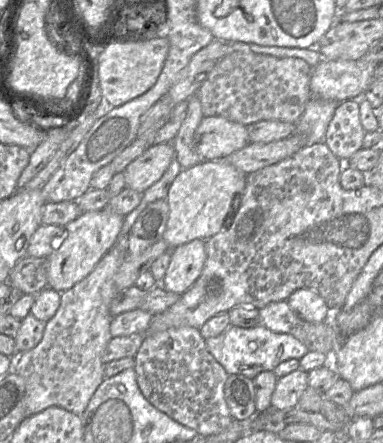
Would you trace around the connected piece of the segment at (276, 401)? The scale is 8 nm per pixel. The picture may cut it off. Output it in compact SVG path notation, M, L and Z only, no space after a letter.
M300 368L279 377L271 396L271 408L284 410L297 407L300 397L308 387L308 372Z

